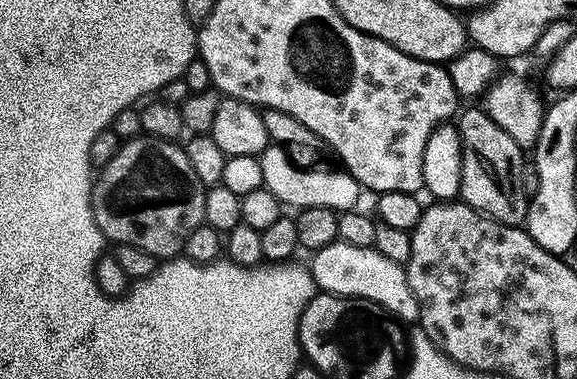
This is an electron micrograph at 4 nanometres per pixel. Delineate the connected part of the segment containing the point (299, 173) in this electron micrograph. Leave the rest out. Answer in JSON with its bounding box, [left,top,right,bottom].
[258,145,364,213]

